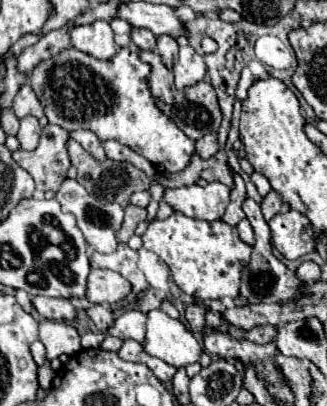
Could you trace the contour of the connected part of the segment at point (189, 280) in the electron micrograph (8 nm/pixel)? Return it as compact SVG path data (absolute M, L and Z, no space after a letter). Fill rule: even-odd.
M168 217L150 225L142 235L144 249L156 253L168 265L174 283L198 299L236 299L240 277L250 263L252 247L238 237L238 229L224 221L194 221L190 217Z

